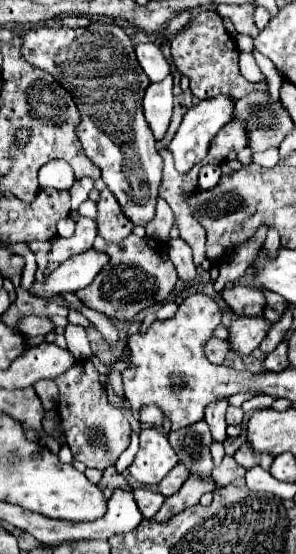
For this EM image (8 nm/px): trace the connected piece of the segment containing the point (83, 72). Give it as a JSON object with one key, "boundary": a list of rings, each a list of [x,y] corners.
{"boundary":[[[92,22],[88,28],[40,26],[36,30],[24,32],[20,38],[22,56],[32,66],[52,74],[72,94],[72,100],[80,112],[76,136],[82,144],[82,150],[102,170],[102,180],[106,188],[116,196],[126,218],[132,220],[136,226],[146,226],[154,218],[154,206],[162,178],[162,158],[142,114],[142,98],[150,80],[140,68],[134,54],[134,44],[126,36],[126,32],[114,22]]]}

